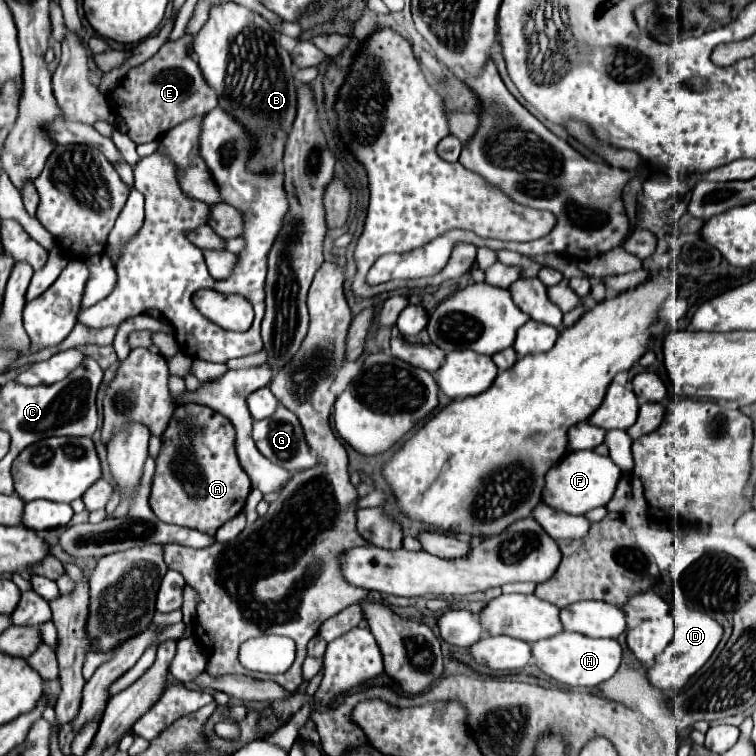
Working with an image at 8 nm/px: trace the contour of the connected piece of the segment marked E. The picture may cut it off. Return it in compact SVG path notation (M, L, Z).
M185 34L177 42L165 42L161 50L143 62L137 68L131 68L125 80L107 96L111 106L117 104L117 114L127 122L129 126L129 138L135 144L153 142L165 134L165 130L171 130L173 126L195 118L205 116L213 108L217 108L217 94L205 86L203 74L189 54L189 44L193 38Z

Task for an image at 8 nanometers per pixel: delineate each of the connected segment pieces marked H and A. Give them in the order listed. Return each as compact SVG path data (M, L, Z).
M561 632L553 638L545 638L533 644L533 656L537 666L553 680L567 686L597 686L609 680L621 664L621 646L617 640L595 640L577 632Z
M201 404L175 408L161 438L149 496L149 506L161 522L215 534L243 510L251 482L237 460L233 442L235 430L223 414Z

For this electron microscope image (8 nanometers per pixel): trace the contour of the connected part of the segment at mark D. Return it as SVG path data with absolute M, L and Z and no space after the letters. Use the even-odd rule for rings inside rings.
M685 610L675 614L675 638L673 642L655 658L655 664L647 670L649 682L659 690L679 690L685 682L709 660L717 644L721 642L723 628L707 614L697 610Z

